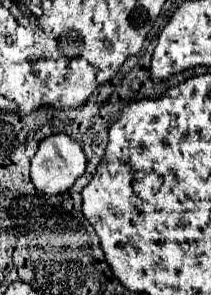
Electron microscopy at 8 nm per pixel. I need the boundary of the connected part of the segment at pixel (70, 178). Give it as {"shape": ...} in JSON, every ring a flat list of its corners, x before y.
{"shape":[[67,133,45,137,31,159,31,181,47,193,59,195,67,191,85,173,85,153]]}

